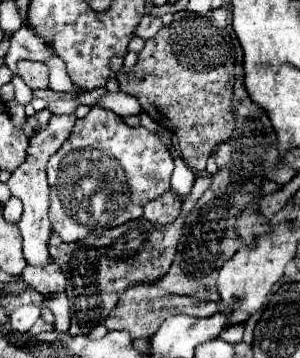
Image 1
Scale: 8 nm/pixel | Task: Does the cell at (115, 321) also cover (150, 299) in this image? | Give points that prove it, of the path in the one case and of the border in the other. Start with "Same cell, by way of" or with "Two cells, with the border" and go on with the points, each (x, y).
Same cell, by way of (133, 313)

